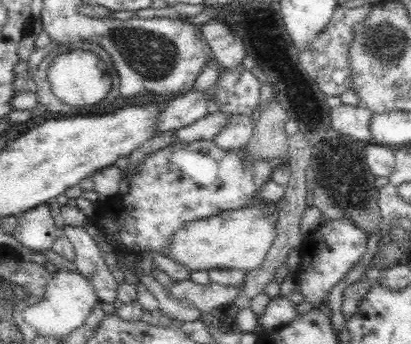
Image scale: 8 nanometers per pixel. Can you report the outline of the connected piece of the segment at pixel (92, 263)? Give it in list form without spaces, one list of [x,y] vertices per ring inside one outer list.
[[[65,225],[61,231],[74,246],[74,261],[78,272],[88,278],[95,294],[101,300],[110,304],[114,303],[118,296],[118,283],[114,281],[110,268],[100,255],[101,251],[92,236],[83,226]]]

